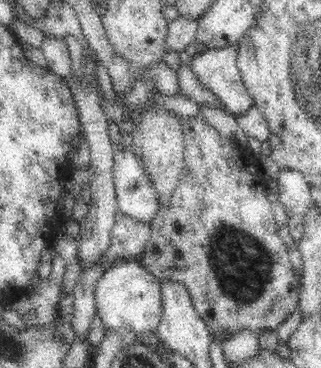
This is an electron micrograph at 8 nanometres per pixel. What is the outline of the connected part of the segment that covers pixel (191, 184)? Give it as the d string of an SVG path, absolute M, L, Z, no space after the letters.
M198 117L187 118L183 121L183 137L185 137L185 157L184 168L178 186L173 191L171 200L167 205L161 206L155 218L150 222L151 234L147 240L144 252L138 257L138 260L147 269L149 269L158 280L177 280L187 285L191 291L192 303L197 309L199 316L206 322L206 326L210 334L215 337L221 332L228 332L228 336L235 335L241 328L248 328L255 331L277 331L280 324L289 318L296 310L298 298L300 297L300 285L295 279L294 267L290 265L289 253L291 250L285 247L279 230L275 216L271 212L271 200L265 198L265 178L259 178L259 166L257 160L251 156L249 150L245 148L237 148L233 144L233 140L223 137L221 133L213 126L207 123L207 120Z

